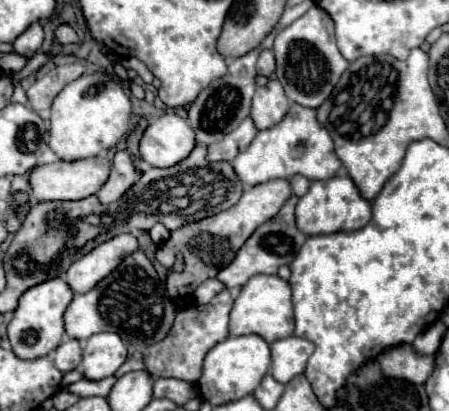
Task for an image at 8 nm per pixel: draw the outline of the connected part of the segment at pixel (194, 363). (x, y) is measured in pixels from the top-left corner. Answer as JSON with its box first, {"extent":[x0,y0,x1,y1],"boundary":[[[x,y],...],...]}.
{"extent":[144,289,234,383],"boundary":[[[224,289],[208,305],[192,305],[192,307],[186,307],[186,309],[178,311],[170,333],[160,343],[154,343],[154,345],[146,347],[146,351],[144,351],[144,363],[146,363],[146,369],[150,371],[150,375],[154,379],[176,377],[176,379],[182,379],[182,381],[196,383],[200,379],[202,361],[204,361],[206,353],[216,343],[224,341],[230,335],[228,317],[230,317],[232,303],[234,303],[234,299],[232,299],[230,291]]]}

